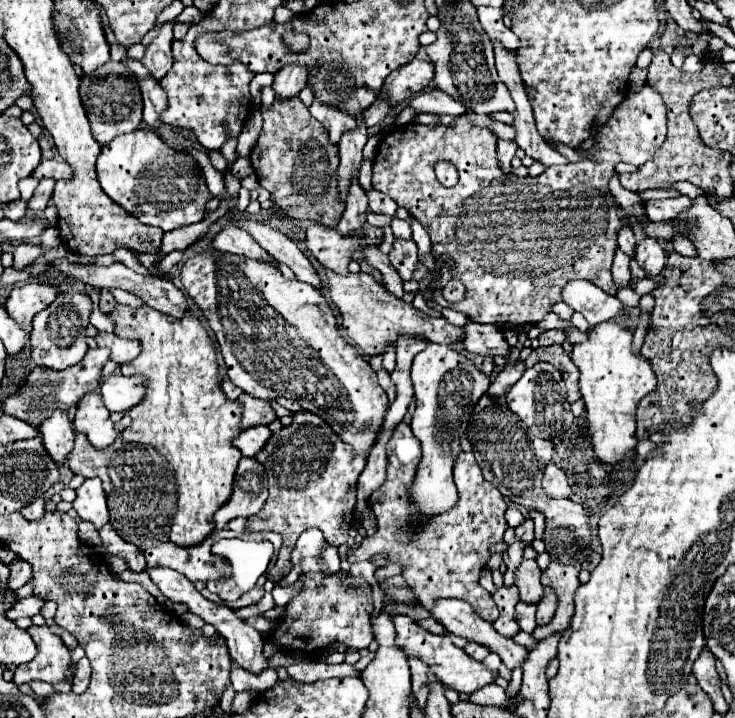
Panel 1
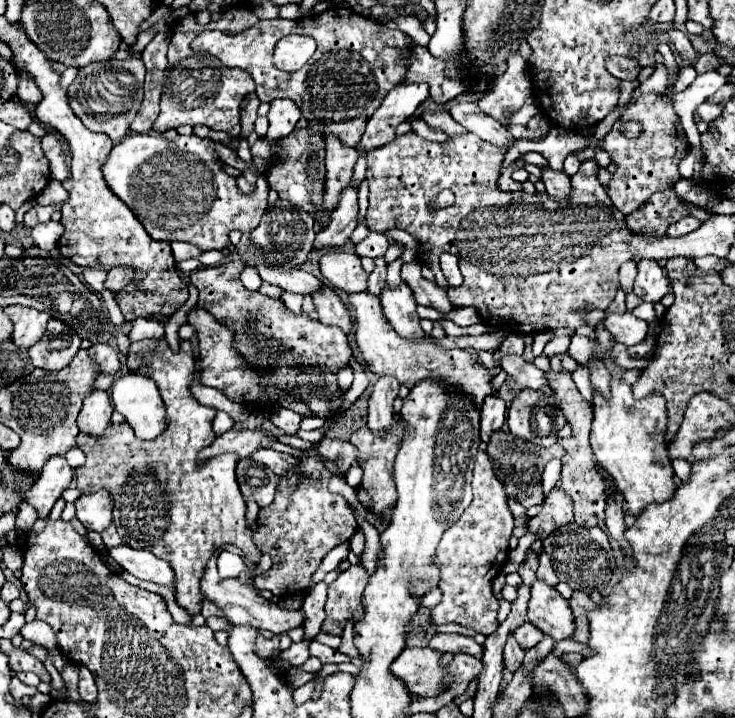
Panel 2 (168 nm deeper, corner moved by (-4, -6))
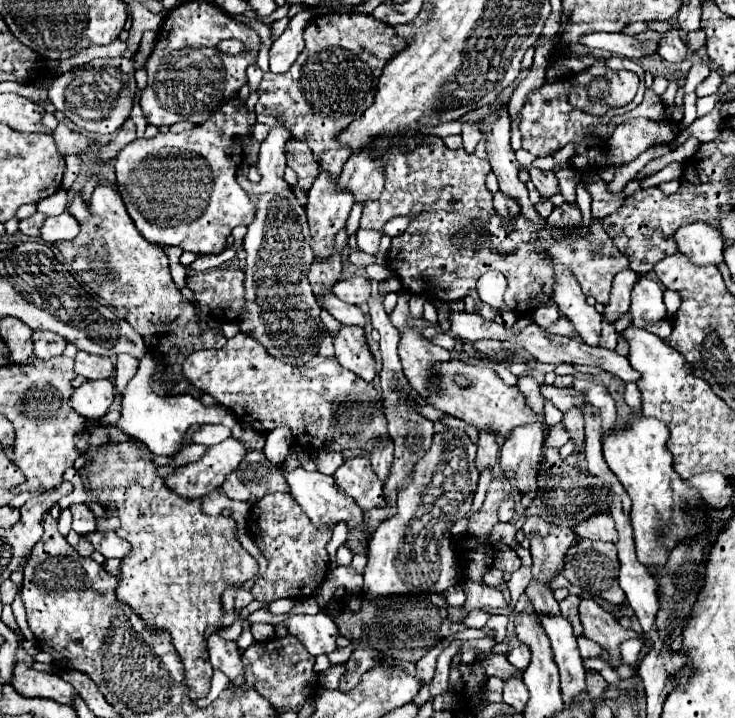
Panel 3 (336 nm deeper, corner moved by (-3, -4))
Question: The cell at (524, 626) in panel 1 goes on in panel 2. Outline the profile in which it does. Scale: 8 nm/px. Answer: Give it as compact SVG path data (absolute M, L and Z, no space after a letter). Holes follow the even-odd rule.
M523 623L523 625L515 631L515 639L517 639L517 643L519 643L525 651L529 651L529 649L533 649L533 647L543 639L543 635L541 635L541 631L537 631L537 627L533 627L531 623Z

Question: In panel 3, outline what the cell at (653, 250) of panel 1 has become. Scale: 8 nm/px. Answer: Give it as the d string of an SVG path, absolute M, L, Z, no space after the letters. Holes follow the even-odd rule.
M638 277L634 289L632 289L632 323L638 327L644 327L646 323L654 323L666 317L666 307L662 301L664 289L662 285L650 277Z

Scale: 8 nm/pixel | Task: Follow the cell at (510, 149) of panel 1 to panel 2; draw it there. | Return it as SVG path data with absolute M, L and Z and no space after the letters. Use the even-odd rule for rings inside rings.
M509 165L509 167L507 167L507 171L499 177L497 185L501 187L501 191L521 191L521 189L523 189L523 187L521 187L521 183L517 183L517 181L513 181L513 179L511 179L511 173L513 173L513 165Z

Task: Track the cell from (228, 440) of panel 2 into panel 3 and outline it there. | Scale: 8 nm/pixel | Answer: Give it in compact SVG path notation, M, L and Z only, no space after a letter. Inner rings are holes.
M230 437L208 447L198 461L178 467L174 473L166 475L164 481L182 497L202 497L222 485L228 473L232 473L244 459L244 455L244 441Z

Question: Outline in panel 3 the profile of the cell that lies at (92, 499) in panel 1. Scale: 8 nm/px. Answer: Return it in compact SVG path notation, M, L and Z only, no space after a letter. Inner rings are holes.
M84 503L82 505L70 505L70 511L74 515L72 529L78 535L86 535L86 533L96 531L96 517L88 505L84 505Z

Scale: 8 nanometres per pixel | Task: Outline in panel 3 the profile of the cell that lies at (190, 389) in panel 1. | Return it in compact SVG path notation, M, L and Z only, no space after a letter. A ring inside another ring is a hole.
M96 425L88 439L88 457L84 465L84 473L90 485L90 493L96 501L108 509L116 507L120 515L120 529L116 531L122 539L132 545L130 557L126 557L120 565L120 585L116 589L118 599L126 605L132 605L136 613L158 629L166 629L172 633L172 643L180 653L180 659L186 669L186 685L190 687L190 697L200 699L210 691L212 665L208 661L206 639L210 633L222 627L222 605L220 595L230 585L240 585L246 579L252 579L258 573L258 561L240 545L236 537L236 521L226 515L206 515L202 507L202 497L184 499L164 485L164 477L160 477L158 465L152 461L152 451L146 449L144 443L128 437L122 429L114 425Z

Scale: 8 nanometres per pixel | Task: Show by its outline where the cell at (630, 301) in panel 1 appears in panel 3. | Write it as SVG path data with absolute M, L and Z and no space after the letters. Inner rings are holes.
M661 320L655 324L648 324L645 329L665 339L672 332L672 322L670 320Z

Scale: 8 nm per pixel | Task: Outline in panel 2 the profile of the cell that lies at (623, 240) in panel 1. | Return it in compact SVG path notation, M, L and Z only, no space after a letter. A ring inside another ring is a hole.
M627 261L627 263L623 263L621 269L619 269L619 283L621 283L621 289L623 289L625 293L629 293L631 287L633 287L633 279L635 279L635 275L637 275L637 267L635 267L635 265L637 265L635 261Z

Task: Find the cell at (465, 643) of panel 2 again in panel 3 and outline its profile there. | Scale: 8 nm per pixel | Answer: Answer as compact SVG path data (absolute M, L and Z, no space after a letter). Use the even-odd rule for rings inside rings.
M488 655L486 659L478 659L478 665L486 671L488 677L498 677L498 679L508 679L510 675L516 673L516 669L512 669L512 665L506 661L504 655Z

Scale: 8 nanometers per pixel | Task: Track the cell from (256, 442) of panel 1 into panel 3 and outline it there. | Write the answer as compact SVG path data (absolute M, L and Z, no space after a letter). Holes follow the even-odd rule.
M284 463L278 465L278 469L282 471L282 475L286 477L288 485L290 485L290 495L296 499L296 503L304 509L304 513L310 517L310 521L314 525L332 525L332 523L338 523L338 521L346 521L348 529L350 529L350 535L348 535L348 541L346 541L346 547L352 551L352 553L366 553L366 531L364 531L364 525L362 525L362 517L364 513L360 511L360 507L352 501L350 495L342 493L340 487L334 483L334 477L328 477L328 475L322 475L322 473L310 473L306 471L304 467L296 467L296 469L286 469Z

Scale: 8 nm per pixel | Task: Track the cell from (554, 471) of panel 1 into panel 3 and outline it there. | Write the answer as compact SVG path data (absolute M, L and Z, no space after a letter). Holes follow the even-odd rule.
M538 515L528 517L522 531L530 541L530 553L534 557L532 575L540 583L548 583L548 579L560 573L564 565L564 553L576 541L576 533L570 527L560 527L556 523L544 521Z

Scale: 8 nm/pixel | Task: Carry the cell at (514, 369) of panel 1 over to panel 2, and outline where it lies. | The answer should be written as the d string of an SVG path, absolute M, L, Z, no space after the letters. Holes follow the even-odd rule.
M489 397L481 409L481 441L489 443L491 435L503 427L505 401L501 397Z

